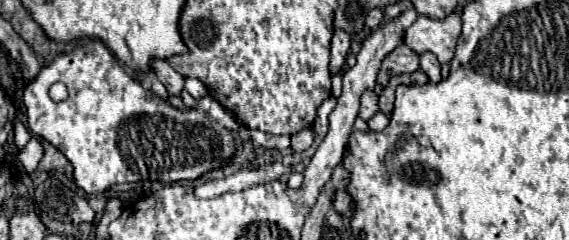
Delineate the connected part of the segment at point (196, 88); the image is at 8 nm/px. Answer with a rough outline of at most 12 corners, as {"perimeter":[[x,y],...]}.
{"perimeter":[[188,78],[184,88],[196,100],[206,96],[206,86],[196,78]]}

